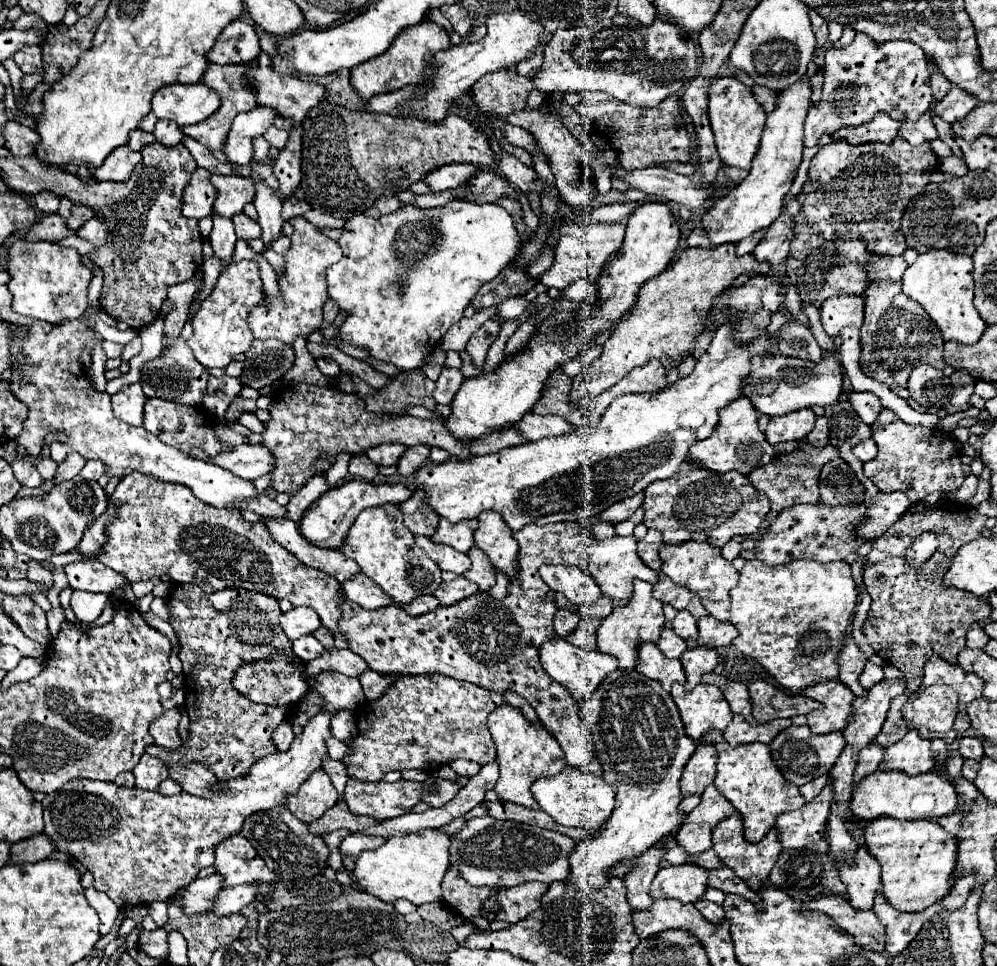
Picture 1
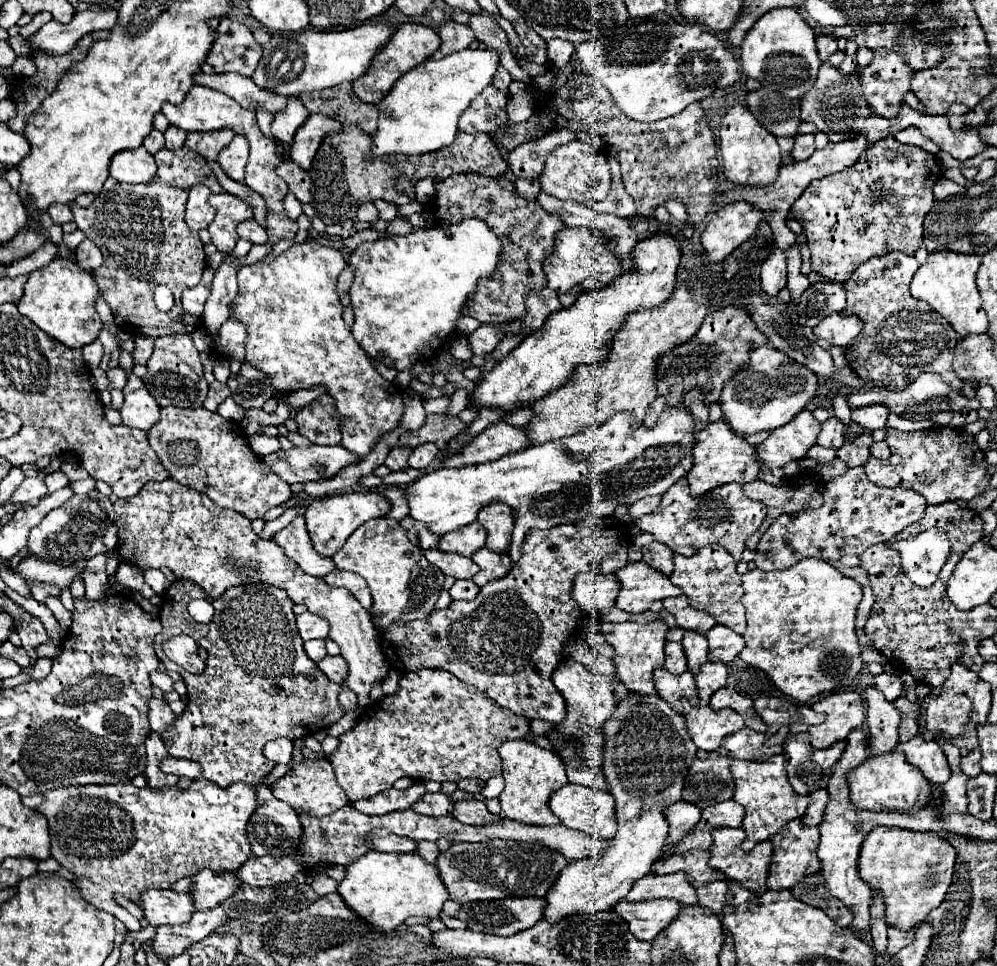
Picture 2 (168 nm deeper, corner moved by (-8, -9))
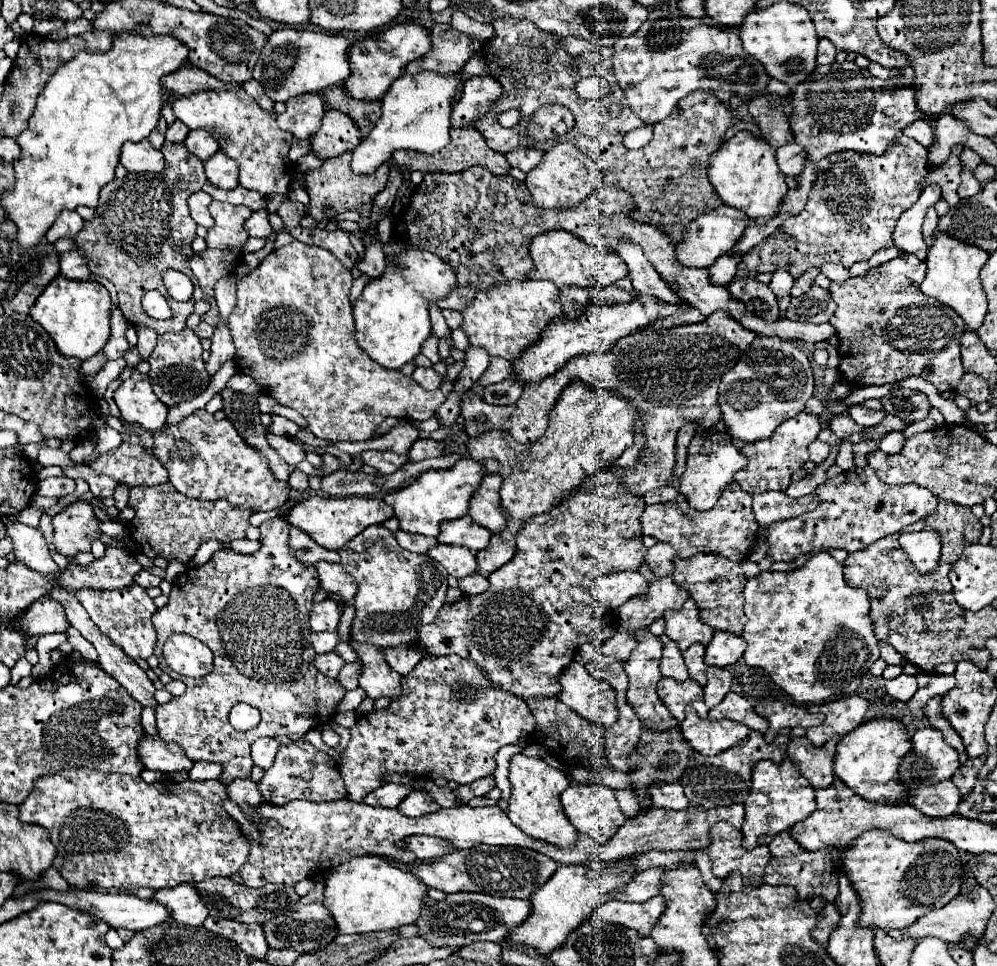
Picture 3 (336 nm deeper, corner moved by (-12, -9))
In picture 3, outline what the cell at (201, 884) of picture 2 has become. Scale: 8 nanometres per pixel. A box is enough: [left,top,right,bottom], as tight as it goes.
[153,884,209,926]

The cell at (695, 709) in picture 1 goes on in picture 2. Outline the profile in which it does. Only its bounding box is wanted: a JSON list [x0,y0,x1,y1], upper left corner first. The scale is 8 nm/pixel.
[683,704,745,752]

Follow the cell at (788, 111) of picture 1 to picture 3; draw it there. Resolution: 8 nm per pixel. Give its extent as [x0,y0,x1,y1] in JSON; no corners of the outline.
[677,206,749,268]

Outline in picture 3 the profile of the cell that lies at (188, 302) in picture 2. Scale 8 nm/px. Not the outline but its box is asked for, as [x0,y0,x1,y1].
[191,200,253,296]

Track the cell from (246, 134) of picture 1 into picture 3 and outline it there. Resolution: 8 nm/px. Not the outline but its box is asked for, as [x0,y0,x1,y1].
[205,150,239,190]

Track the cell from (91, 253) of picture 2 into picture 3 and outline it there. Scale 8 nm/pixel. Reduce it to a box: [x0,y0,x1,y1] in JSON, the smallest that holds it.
[61,250,91,280]

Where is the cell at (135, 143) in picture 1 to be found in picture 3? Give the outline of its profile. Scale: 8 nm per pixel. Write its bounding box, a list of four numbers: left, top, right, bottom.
[149,118,167,150]

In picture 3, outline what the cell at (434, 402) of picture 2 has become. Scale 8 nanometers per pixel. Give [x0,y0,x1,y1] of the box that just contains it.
[229,240,445,442]

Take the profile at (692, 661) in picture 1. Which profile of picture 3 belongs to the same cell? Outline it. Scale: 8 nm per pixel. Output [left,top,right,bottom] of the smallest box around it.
[705,668,731,708]

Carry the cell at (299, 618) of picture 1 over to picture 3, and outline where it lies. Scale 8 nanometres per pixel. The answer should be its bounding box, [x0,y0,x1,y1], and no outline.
[309,600,341,632]

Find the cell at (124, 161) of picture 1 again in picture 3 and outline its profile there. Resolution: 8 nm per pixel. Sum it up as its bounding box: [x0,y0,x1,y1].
[119,140,163,174]

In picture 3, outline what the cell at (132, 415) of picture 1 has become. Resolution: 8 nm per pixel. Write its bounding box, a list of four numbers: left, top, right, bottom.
[115,368,167,430]

